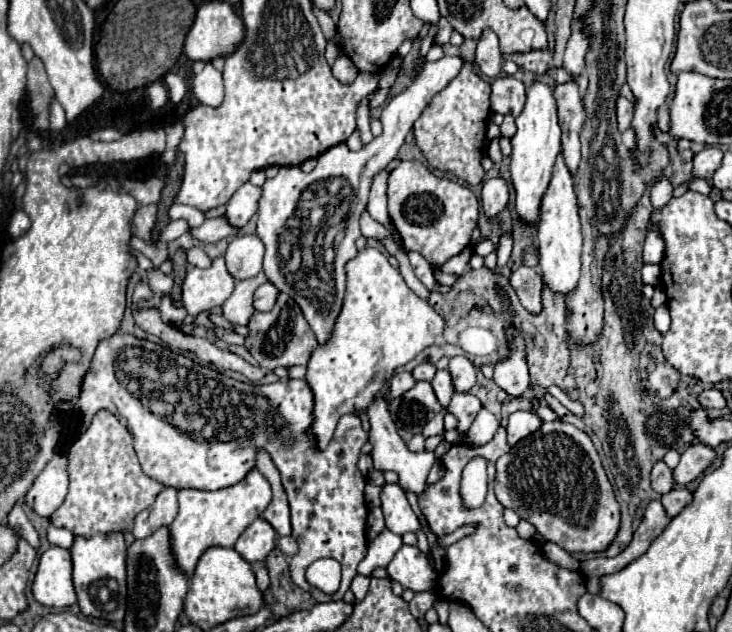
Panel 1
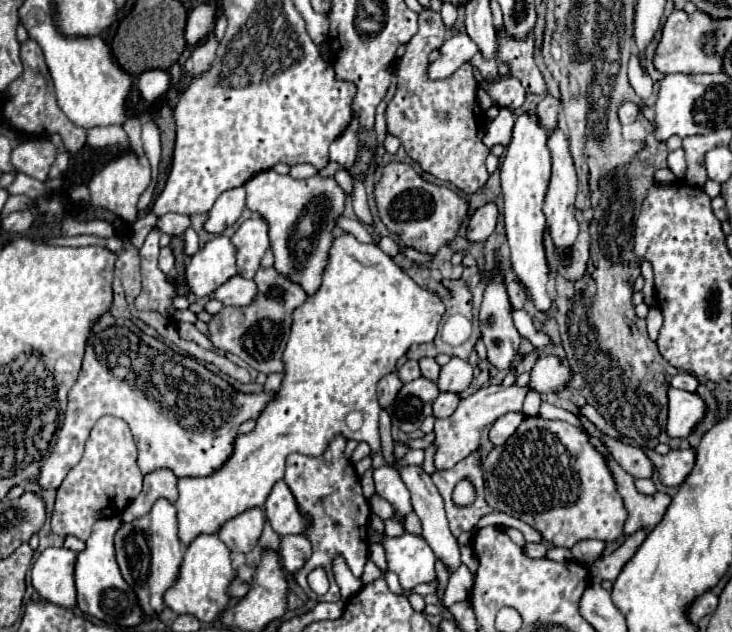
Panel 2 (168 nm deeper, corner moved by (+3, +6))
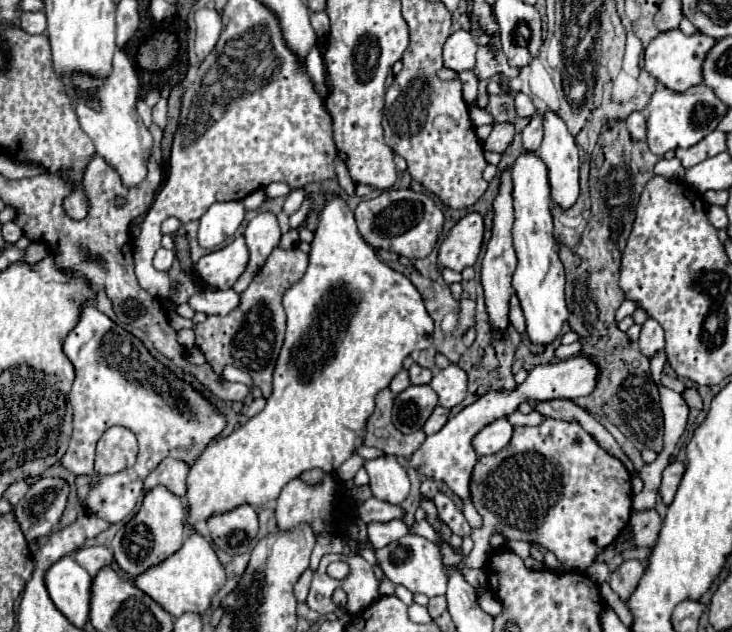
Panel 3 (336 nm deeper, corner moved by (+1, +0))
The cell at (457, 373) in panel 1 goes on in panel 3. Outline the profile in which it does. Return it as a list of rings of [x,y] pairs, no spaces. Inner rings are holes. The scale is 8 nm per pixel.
[[[448,365],[446,369],[434,373],[430,387],[438,393],[438,397],[440,397],[438,403],[446,409],[452,409],[466,397],[468,373],[464,369],[460,369],[458,365]]]

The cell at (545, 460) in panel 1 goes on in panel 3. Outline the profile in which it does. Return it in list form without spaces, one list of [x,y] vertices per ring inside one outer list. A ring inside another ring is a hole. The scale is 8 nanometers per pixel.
[[[550,417],[538,427],[516,427],[512,441],[502,451],[480,457],[472,473],[470,491],[472,503],[482,515],[484,525],[472,529],[470,537],[474,539],[474,549],[464,561],[468,569],[486,563],[490,555],[490,535],[500,533],[504,539],[520,539],[552,551],[568,571],[586,571],[596,553],[608,547],[624,531],[632,513],[632,487],[626,467],[616,457],[608,455],[590,433],[578,427],[578,423]]]

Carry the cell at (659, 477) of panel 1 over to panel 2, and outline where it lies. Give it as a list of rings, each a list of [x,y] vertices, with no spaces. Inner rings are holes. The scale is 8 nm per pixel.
[[[578,415],[578,417],[580,417],[582,427],[584,427],[590,435],[598,437],[598,439],[604,443],[604,447],[610,451],[610,455],[614,457],[614,461],[616,461],[626,473],[630,473],[630,475],[636,477],[636,479],[638,479],[638,477],[644,477],[644,479],[650,479],[650,477],[652,477],[654,465],[652,465],[652,461],[650,461],[640,449],[630,447],[630,445],[626,445],[626,443],[622,443],[622,441],[618,441],[618,439],[614,439],[614,437],[608,437],[606,433],[598,431],[596,425],[594,425],[592,421],[588,421],[584,415]]]

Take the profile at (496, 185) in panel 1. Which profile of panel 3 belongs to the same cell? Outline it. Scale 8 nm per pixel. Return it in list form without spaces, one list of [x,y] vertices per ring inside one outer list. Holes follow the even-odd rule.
[[[472,211],[464,215],[448,233],[438,251],[438,263],[454,271],[462,271],[474,265],[484,239],[484,219],[480,213]]]

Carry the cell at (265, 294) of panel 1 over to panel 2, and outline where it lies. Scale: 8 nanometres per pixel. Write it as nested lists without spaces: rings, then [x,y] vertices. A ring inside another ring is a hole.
[[[236,275],[236,277],[228,279],[224,285],[220,285],[220,289],[216,289],[216,293],[212,297],[224,305],[244,307],[244,305],[250,305],[256,297],[256,283]]]

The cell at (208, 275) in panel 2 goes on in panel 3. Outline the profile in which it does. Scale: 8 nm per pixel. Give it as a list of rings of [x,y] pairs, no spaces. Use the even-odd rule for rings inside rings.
[[[244,237],[234,239],[230,245],[204,255],[196,263],[196,271],[214,289],[230,289],[248,265],[248,249]]]

